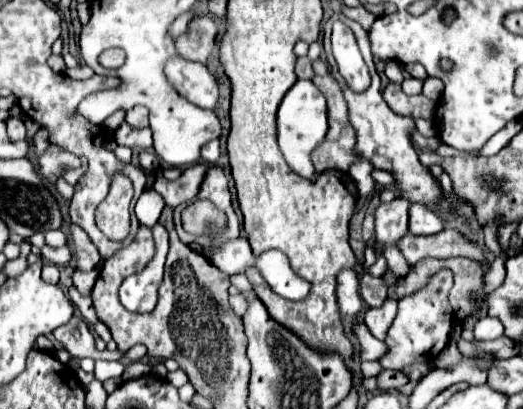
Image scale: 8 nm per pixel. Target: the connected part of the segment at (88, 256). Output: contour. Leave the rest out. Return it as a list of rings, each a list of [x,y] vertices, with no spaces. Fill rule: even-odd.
[[[73,223],[69,225],[69,233],[71,233],[71,241],[75,245],[75,267],[79,271],[91,271],[101,259],[97,247],[89,241],[87,233]]]

